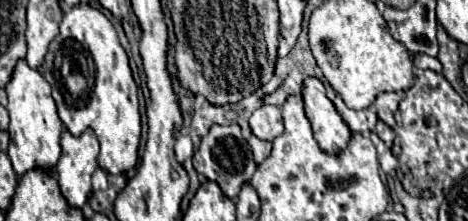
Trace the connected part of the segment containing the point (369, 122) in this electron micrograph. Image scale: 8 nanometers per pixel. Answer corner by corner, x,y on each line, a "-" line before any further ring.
335,96
333,100
337,112
341,114
341,118
347,122
347,126
353,130
353,132
359,132
359,134
369,134
375,130
375,124
377,124
377,112
373,108
365,108
365,110
351,110
345,106
343,98
341,96

